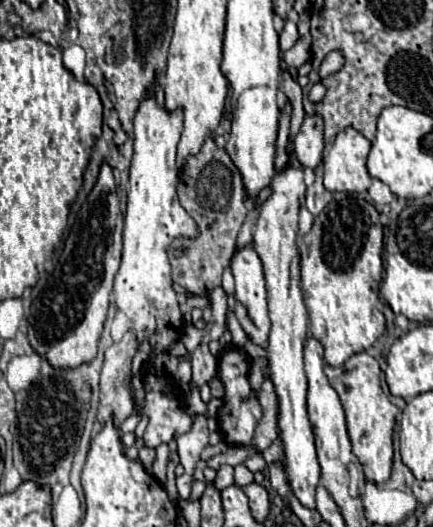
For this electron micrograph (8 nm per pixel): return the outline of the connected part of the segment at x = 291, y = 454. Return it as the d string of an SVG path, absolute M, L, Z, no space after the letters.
M286 168L272 180L272 196L262 204L260 216L254 232L254 248L262 258L264 274L266 274L266 290L268 290L268 310L272 320L272 330L266 348L259 347L247 340L244 349L256 359L268 358L270 362L270 378L276 386L280 412L278 412L278 434L282 440L282 454L286 464L286 478L294 492L294 496L306 508L316 508L314 492L320 480L320 466L316 458L314 434L306 414L306 374L302 366L302 344L308 334L308 314L302 302L300 290L300 256L296 248L298 236L298 208L304 196L304 180L302 170Z

